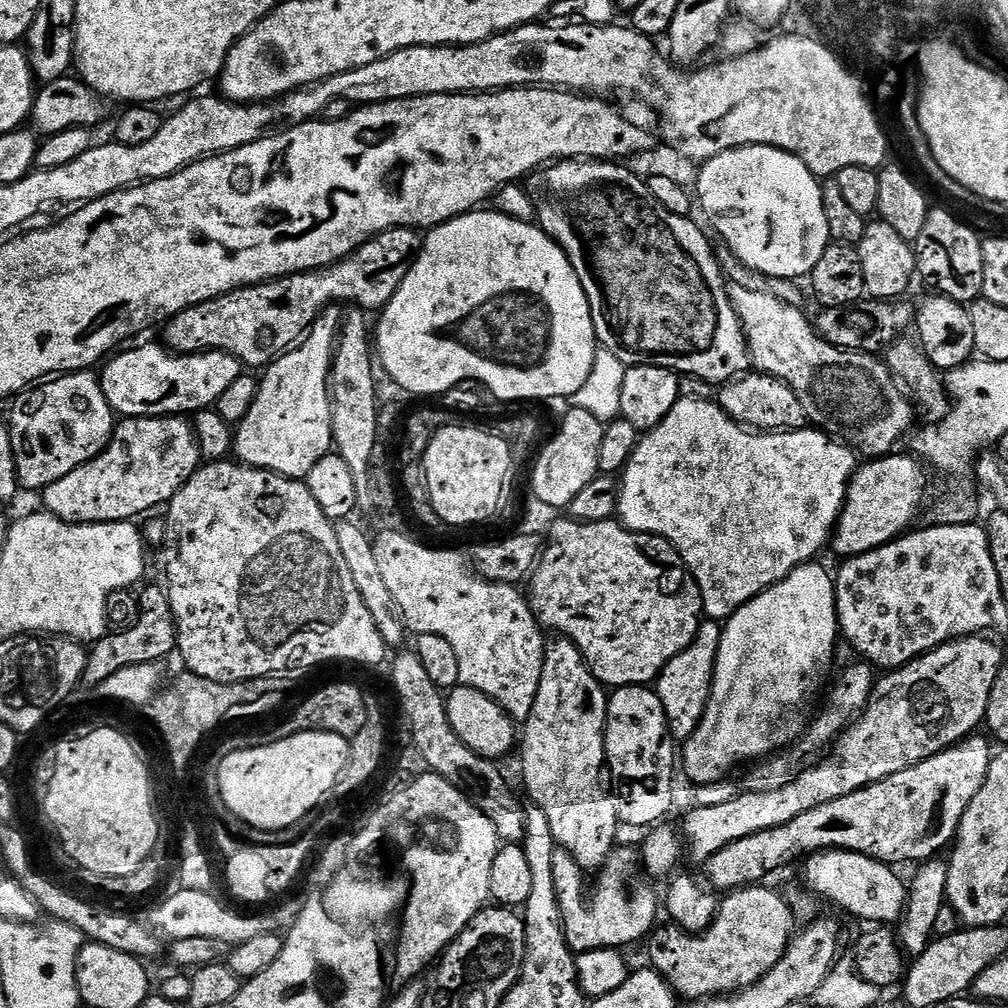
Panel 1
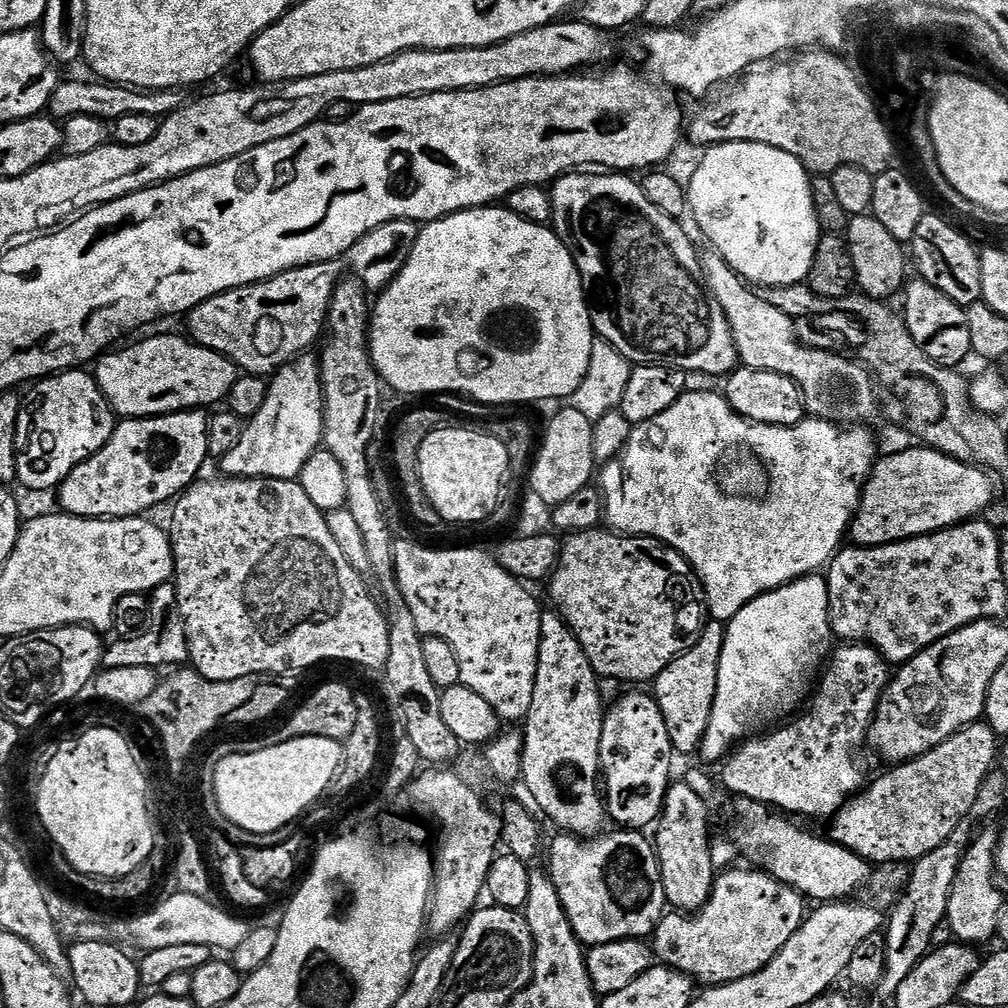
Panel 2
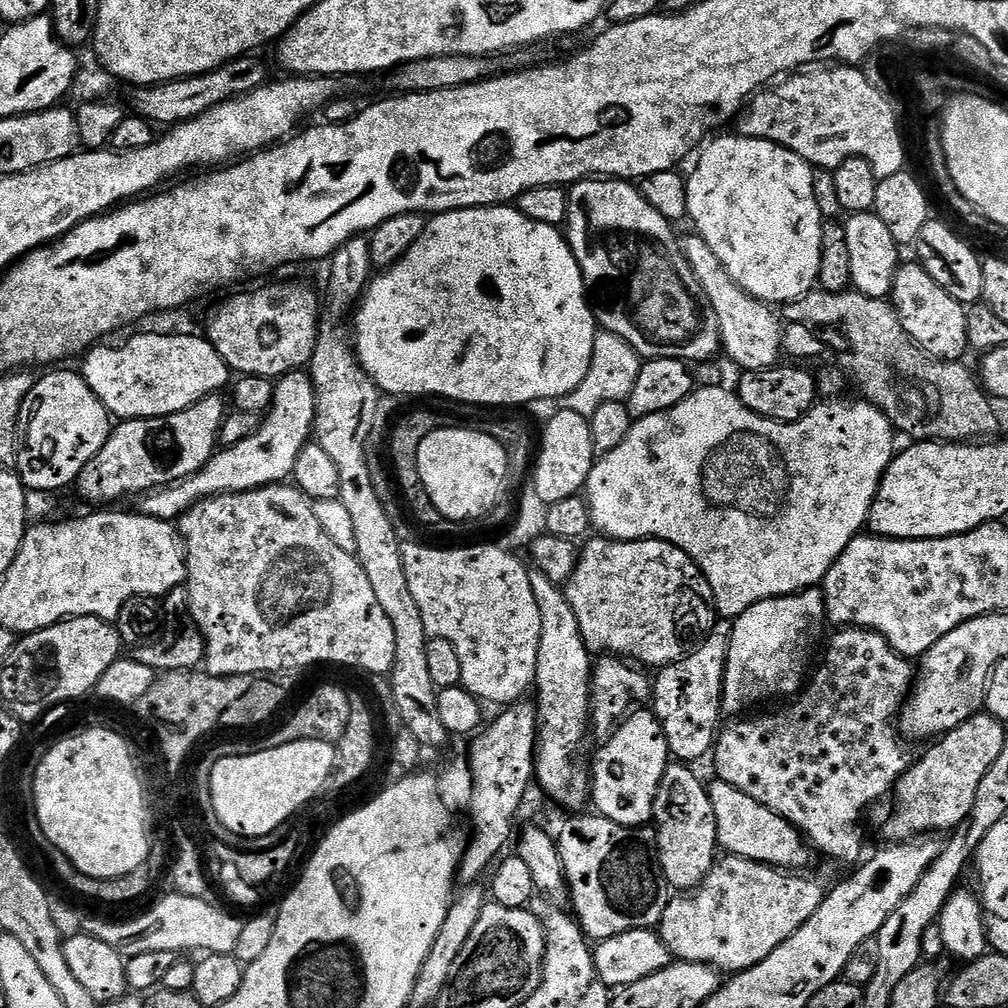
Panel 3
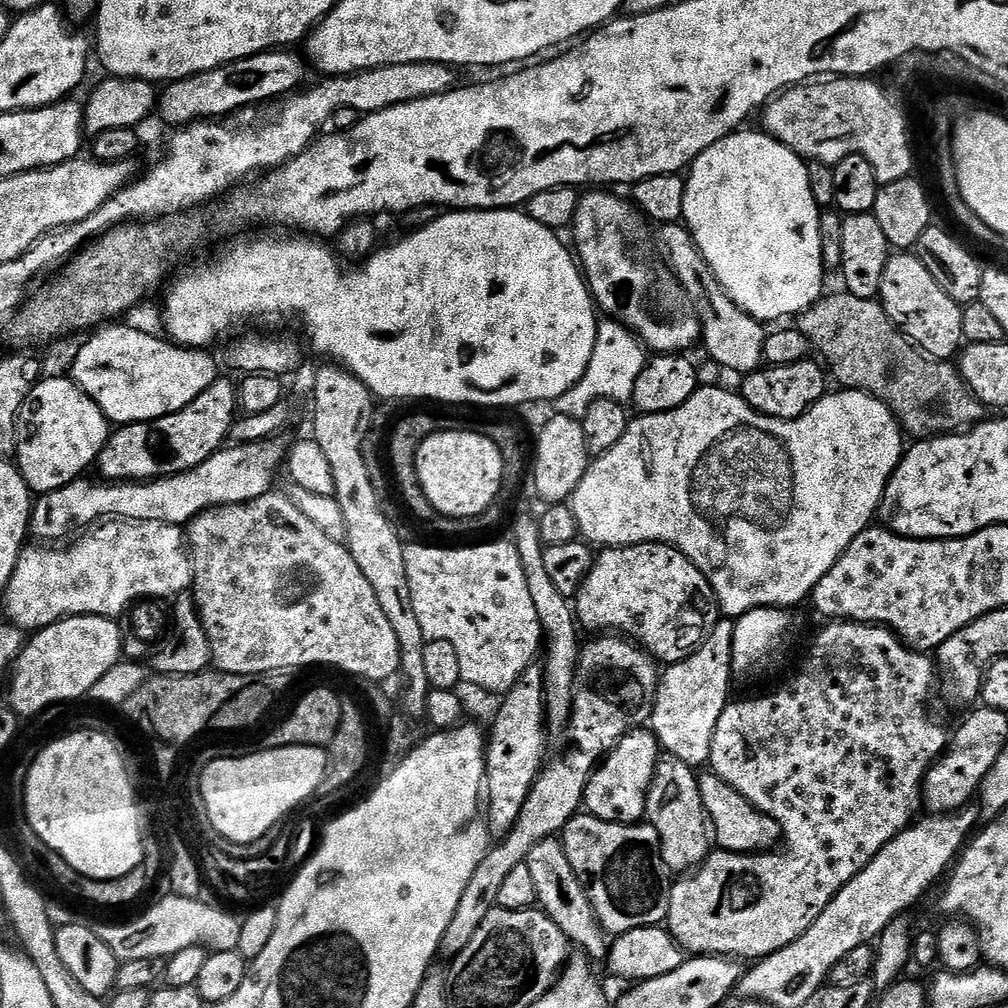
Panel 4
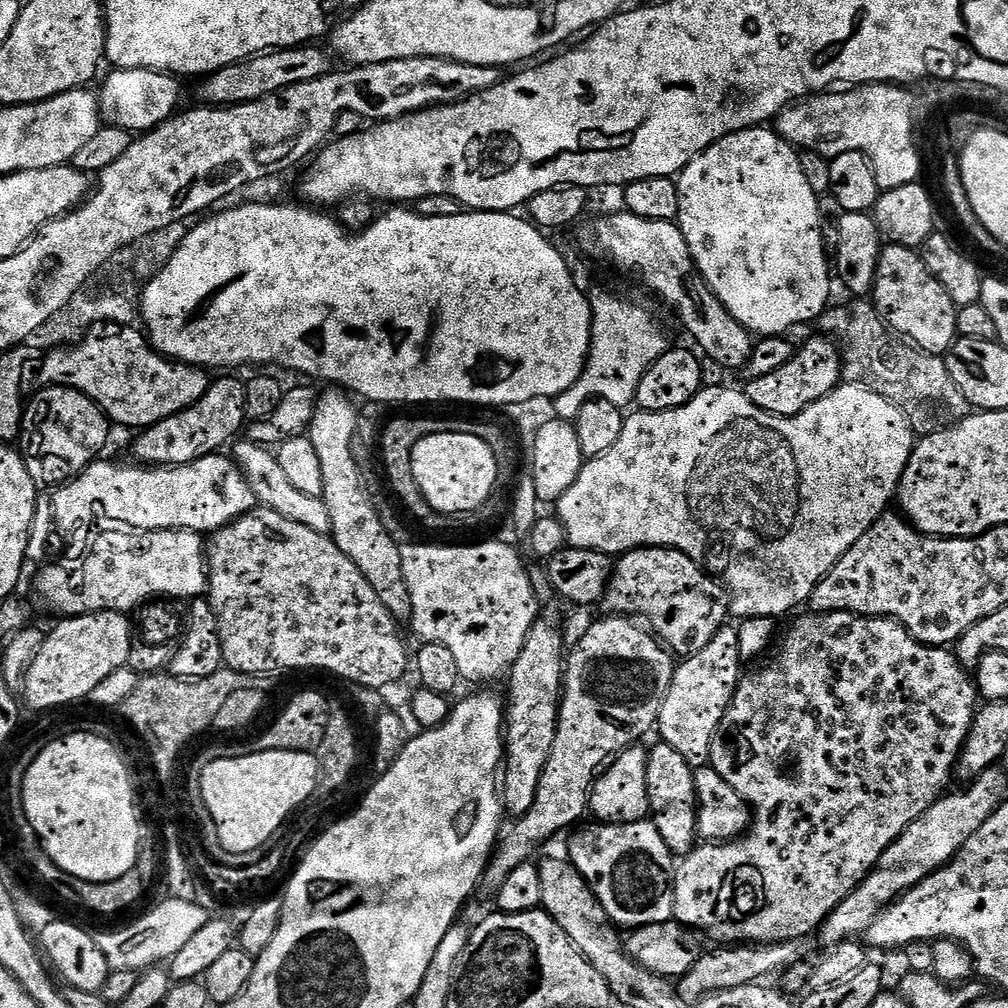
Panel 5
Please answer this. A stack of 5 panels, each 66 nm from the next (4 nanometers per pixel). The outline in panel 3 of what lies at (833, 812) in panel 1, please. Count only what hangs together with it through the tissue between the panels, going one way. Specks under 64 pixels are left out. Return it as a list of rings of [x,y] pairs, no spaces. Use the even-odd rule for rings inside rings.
[[[977,714],[969,718],[965,724],[958,726],[931,745],[932,748],[924,757],[917,759],[905,776],[900,777],[894,789],[896,805],[892,808],[892,817],[884,824],[885,841],[911,842],[925,834],[951,833],[970,814],[970,806],[974,806],[974,798],[978,795],[978,782],[986,778],[986,770],[994,766],[998,754],[1002,754],[1002,746],[1006,742],[1005,725],[987,714]]]

